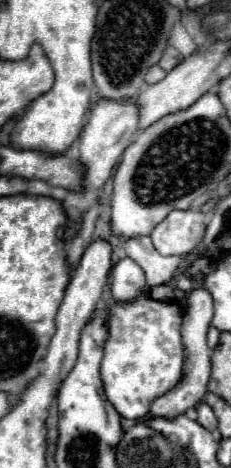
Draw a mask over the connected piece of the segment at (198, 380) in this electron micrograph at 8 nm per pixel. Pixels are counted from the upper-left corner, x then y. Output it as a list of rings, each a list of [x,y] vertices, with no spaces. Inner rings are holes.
[[[198,286],[188,294],[188,308],[182,320],[182,344],[184,344],[184,368],[182,368],[182,380],[168,390],[166,394],[158,396],[150,404],[150,416],[154,418],[176,418],[184,414],[188,408],[194,408],[204,394],[208,392],[208,380],[212,374],[212,362],[210,362],[210,348],[206,346],[206,332],[212,322],[212,300],[206,288]]]

